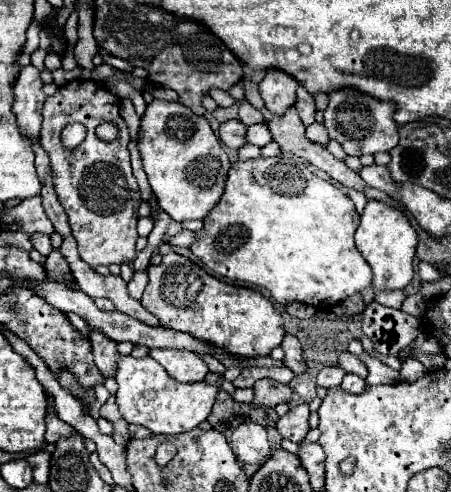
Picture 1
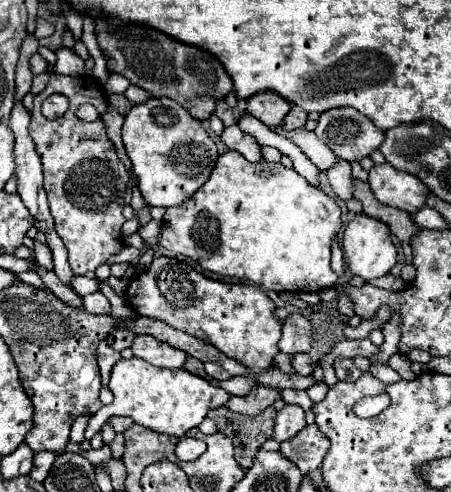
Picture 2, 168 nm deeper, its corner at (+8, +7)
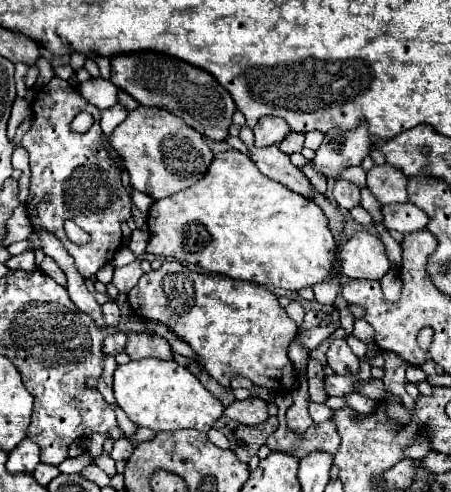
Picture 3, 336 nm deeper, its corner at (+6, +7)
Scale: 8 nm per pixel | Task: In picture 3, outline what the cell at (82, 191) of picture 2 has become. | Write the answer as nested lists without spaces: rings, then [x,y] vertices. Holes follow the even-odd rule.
[[[52,77],[50,83],[40,89],[32,111],[34,125],[22,137],[22,147],[30,155],[30,197],[34,199],[34,213],[40,219],[40,225],[50,229],[64,243],[64,247],[74,257],[76,269],[84,277],[90,277],[102,265],[110,263],[122,245],[120,223],[130,219],[130,193],[122,185],[122,171],[104,149],[100,109],[88,103],[76,87],[60,77]],[[80,111],[88,111],[94,117],[94,125],[86,133],[76,133],[70,125]],[[46,195],[48,201],[36,201]],[[64,219],[72,219],[78,227],[82,227],[90,235],[90,241],[84,245],[72,243],[64,233]]]

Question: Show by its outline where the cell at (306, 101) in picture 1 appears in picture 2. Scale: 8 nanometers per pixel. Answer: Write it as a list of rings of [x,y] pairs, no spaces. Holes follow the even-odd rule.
[[[292,105],[292,111],[286,115],[286,121],[284,121],[284,129],[286,131],[294,131],[294,129],[300,129],[306,125],[306,113],[300,111],[298,105]]]

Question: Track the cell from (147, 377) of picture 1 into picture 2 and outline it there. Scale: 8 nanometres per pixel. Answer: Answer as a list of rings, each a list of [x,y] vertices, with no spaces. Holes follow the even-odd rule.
[[[136,357],[122,359],[114,365],[108,387],[114,393],[114,401],[108,407],[101,407],[88,421],[84,433],[88,441],[102,430],[104,423],[112,415],[126,415],[132,417],[134,423],[140,423],[152,431],[184,437],[188,429],[194,429],[204,421],[210,409],[222,407],[230,399],[230,395],[222,387],[214,387],[198,375],[192,375],[184,369],[158,369]]]

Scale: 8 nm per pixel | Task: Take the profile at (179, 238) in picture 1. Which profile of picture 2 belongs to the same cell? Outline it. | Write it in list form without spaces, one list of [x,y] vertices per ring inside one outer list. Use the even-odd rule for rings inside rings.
[[[150,219],[148,223],[140,225],[140,227],[138,227],[138,235],[142,237],[144,243],[148,243],[148,245],[156,245],[156,243],[158,243],[158,237],[160,237],[160,221]]]

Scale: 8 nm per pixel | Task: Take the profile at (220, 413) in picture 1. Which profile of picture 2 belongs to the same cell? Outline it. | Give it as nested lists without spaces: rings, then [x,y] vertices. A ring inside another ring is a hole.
[[[220,407],[220,409],[212,409],[208,413],[208,417],[216,423],[220,433],[224,433],[232,439],[234,451],[236,451],[236,461],[246,471],[252,465],[260,445],[272,437],[276,411],[274,411],[274,407],[268,407],[258,417],[250,419],[246,415],[234,415],[230,409]]]

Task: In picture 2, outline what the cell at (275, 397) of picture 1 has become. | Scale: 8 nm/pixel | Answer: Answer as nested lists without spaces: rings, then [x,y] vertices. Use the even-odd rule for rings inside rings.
[[[258,385],[246,397],[230,397],[228,403],[226,403],[226,407],[232,409],[234,413],[242,413],[242,415],[248,415],[248,417],[256,417],[266,407],[270,407],[276,399],[280,399],[280,391],[278,389]]]

